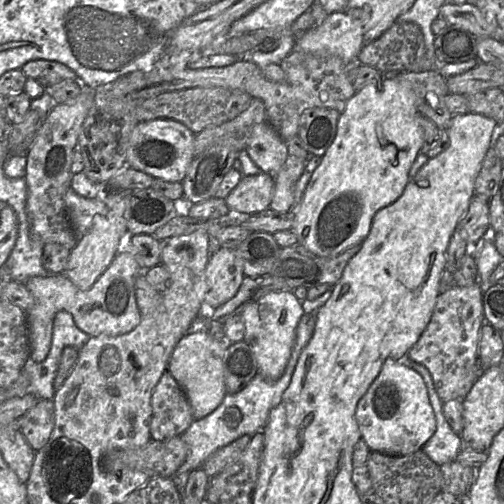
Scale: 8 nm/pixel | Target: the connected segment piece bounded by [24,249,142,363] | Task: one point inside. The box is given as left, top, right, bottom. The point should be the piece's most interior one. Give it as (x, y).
(109, 307)

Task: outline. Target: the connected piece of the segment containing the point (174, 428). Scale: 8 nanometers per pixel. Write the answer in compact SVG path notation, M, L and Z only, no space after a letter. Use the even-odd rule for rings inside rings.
M167 371L152 392L151 408L150 437L156 441L181 435L194 421L185 393Z

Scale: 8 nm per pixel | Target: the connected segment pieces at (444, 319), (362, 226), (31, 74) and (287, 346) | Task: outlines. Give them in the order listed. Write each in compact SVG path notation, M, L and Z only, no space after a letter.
M478 282L469 286L454 285L440 293L426 328L406 357L425 366L442 402L463 400L483 375L479 362L479 332L485 323L483 292Z
M383 75L347 101L338 120L336 136L322 155L296 207L293 231L300 244L315 255L334 257L364 241L375 213L397 201L409 181L409 171L424 141L424 133L418 123L419 115L412 86L405 80L396 80L391 76Z
M31 60L23 64L21 70L27 78L36 80L46 90L65 80L78 80L77 74L71 68L52 60Z
M292 291L269 292L242 307L244 341L255 355L258 373L266 379L277 381L284 374L295 343L296 329L304 314L302 301Z

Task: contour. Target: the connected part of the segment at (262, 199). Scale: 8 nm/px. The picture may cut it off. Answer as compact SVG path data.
M262 172L243 176L224 199L230 210L254 214L270 209L274 189L274 175Z

